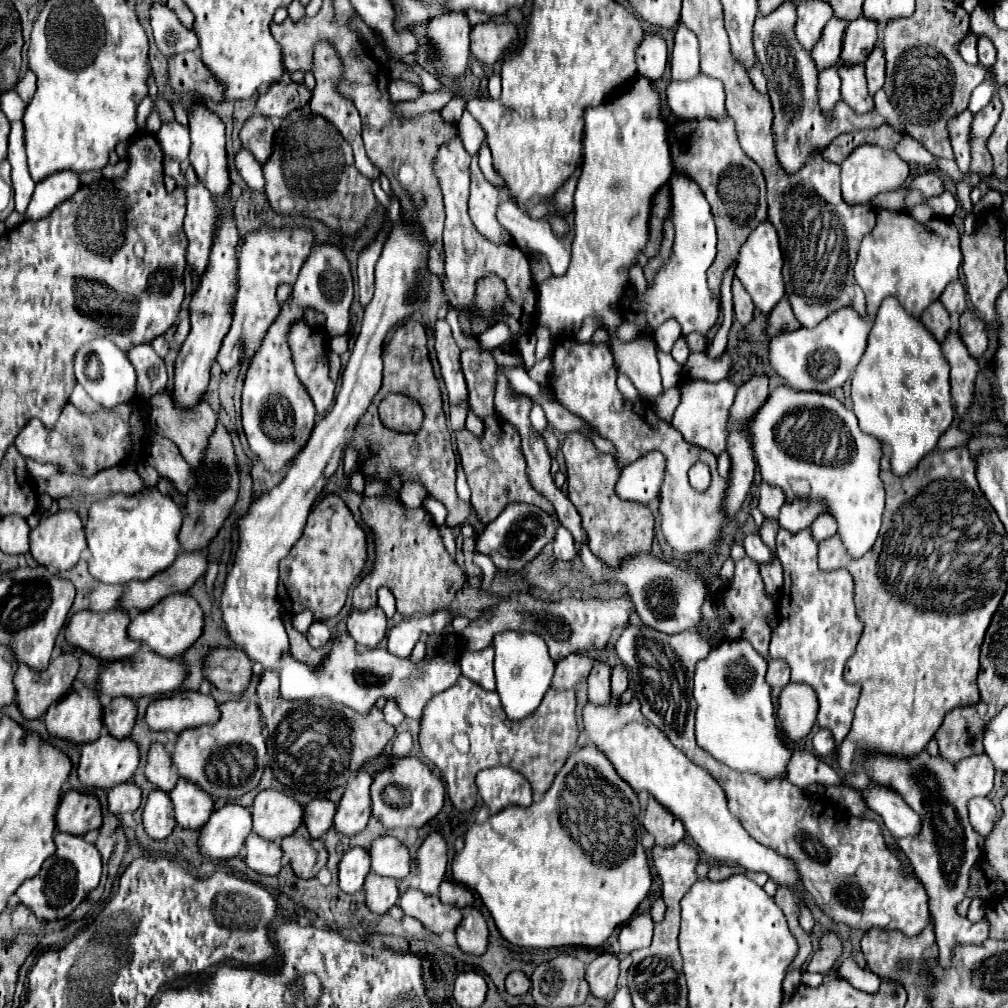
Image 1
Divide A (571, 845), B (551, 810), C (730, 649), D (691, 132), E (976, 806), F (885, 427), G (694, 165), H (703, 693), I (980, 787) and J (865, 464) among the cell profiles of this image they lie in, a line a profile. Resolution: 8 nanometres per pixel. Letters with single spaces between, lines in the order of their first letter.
A B
C H
D G
E
F
I
J

